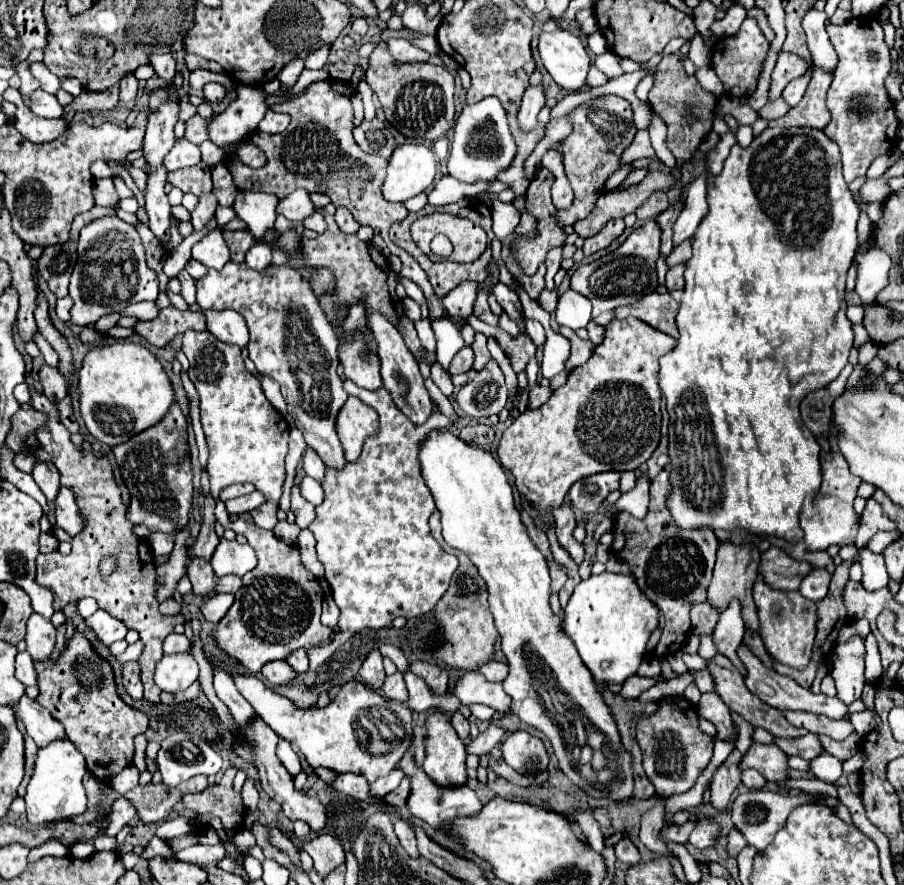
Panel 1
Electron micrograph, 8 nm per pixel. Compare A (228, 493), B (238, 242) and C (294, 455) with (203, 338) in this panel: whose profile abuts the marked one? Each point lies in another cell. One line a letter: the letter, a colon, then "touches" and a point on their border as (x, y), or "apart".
A: touches (236, 483)
B: apart
C: touches (284, 466)

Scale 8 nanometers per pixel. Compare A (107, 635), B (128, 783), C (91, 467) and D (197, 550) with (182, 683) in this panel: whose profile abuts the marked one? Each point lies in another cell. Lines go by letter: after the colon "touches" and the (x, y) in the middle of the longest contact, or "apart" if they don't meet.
A: apart
B: apart
C: touches (153, 674)
D: apart

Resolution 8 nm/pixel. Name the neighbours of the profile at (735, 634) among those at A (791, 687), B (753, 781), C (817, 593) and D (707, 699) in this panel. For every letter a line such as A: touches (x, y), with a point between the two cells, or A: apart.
A: touches (740, 659)
B: apart
C: apart
D: apart

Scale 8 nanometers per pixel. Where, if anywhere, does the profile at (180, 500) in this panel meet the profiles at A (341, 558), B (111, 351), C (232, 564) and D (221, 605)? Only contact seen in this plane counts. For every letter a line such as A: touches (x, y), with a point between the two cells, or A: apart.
A: apart
B: touches (145, 428)
C: apart
D: apart

